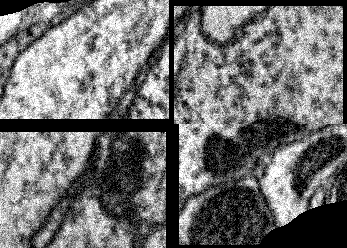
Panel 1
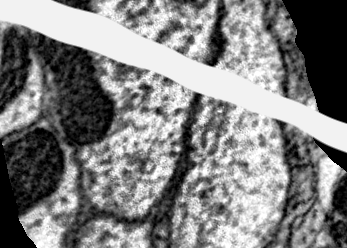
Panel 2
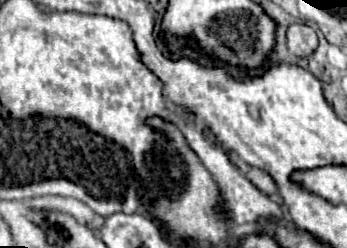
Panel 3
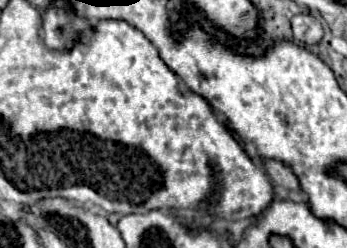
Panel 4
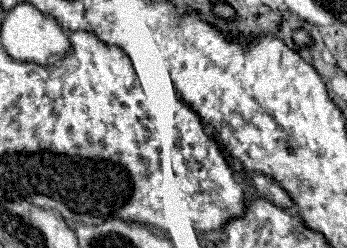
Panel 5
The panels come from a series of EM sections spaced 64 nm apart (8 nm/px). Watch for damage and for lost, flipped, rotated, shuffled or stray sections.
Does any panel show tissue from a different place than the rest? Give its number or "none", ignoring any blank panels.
none

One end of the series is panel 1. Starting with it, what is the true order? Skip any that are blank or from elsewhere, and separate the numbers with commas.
1, 2, 5, 4, 3

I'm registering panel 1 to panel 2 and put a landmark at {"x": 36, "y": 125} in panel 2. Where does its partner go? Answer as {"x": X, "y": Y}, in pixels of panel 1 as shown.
{"x": 254, "y": 192}

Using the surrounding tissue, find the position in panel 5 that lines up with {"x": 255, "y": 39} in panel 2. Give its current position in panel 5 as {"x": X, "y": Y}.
{"x": 156, "y": 19}

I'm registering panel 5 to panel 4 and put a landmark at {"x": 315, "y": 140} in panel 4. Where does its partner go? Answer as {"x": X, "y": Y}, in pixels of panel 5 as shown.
{"x": 299, "y": 153}

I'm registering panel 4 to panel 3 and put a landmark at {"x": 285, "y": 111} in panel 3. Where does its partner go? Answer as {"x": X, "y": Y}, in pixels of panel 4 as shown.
{"x": 295, "y": 101}

